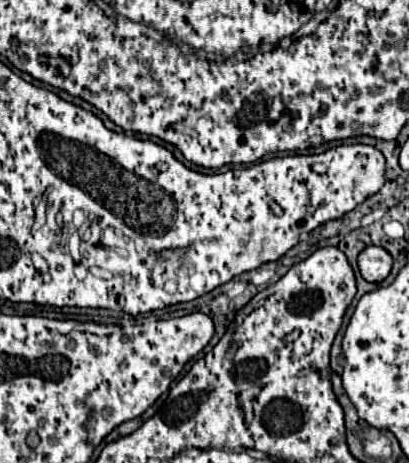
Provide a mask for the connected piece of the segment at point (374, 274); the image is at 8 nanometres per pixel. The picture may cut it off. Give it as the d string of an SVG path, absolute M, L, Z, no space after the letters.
M371 245L371 247L365 247L359 253L357 263L359 263L359 271L361 271L365 281L381 283L389 275L389 271L391 271L393 257L383 247Z

